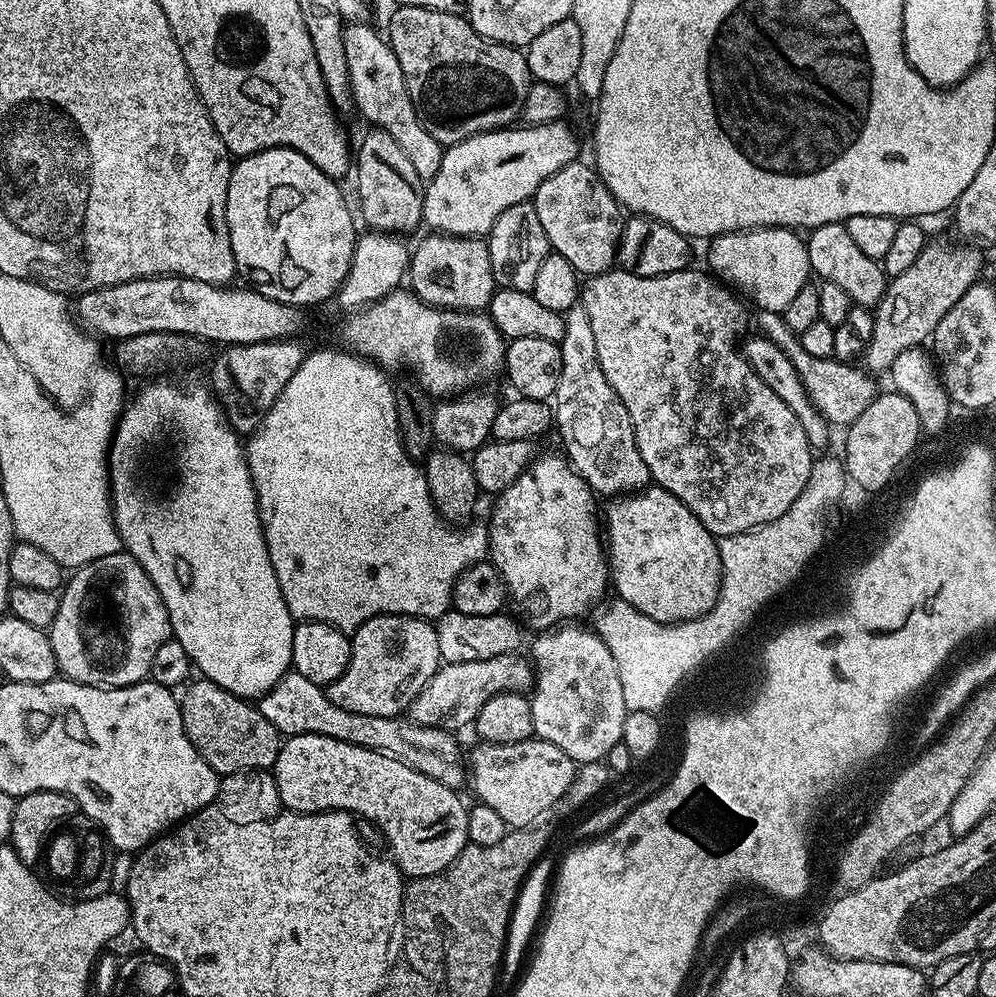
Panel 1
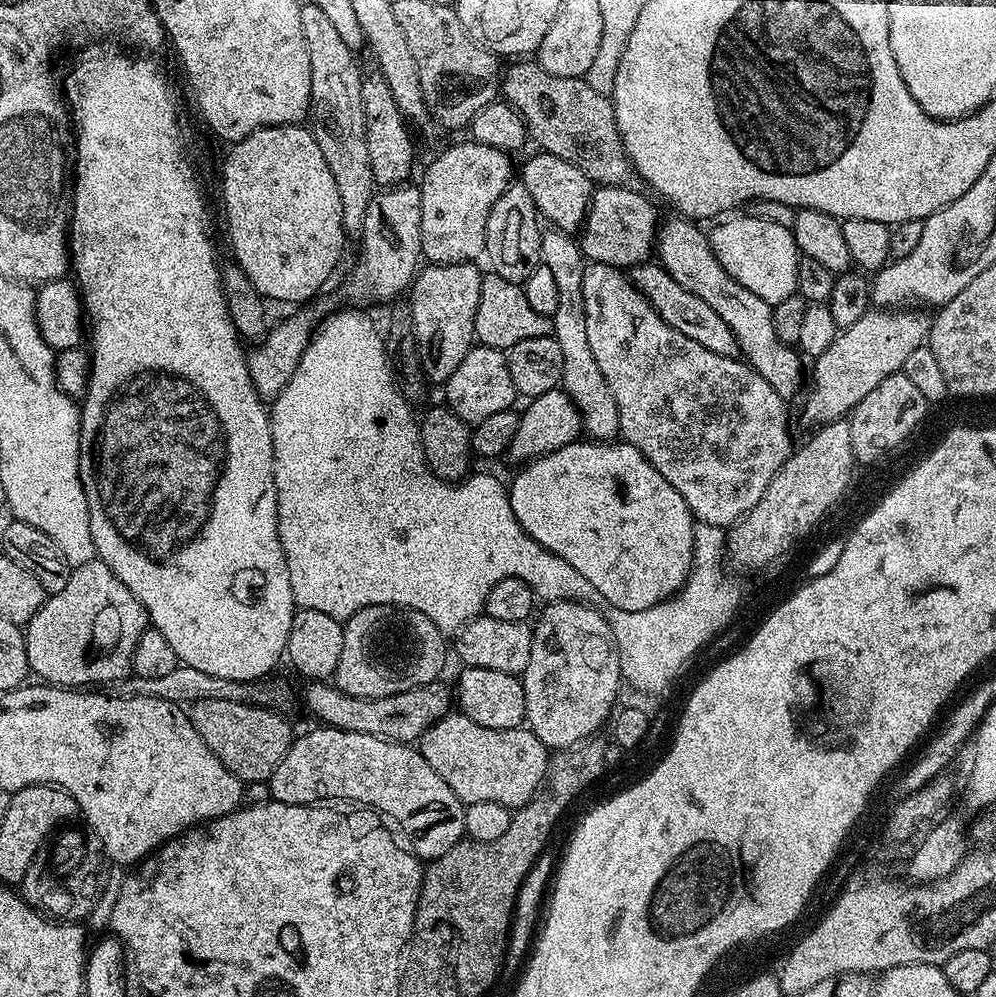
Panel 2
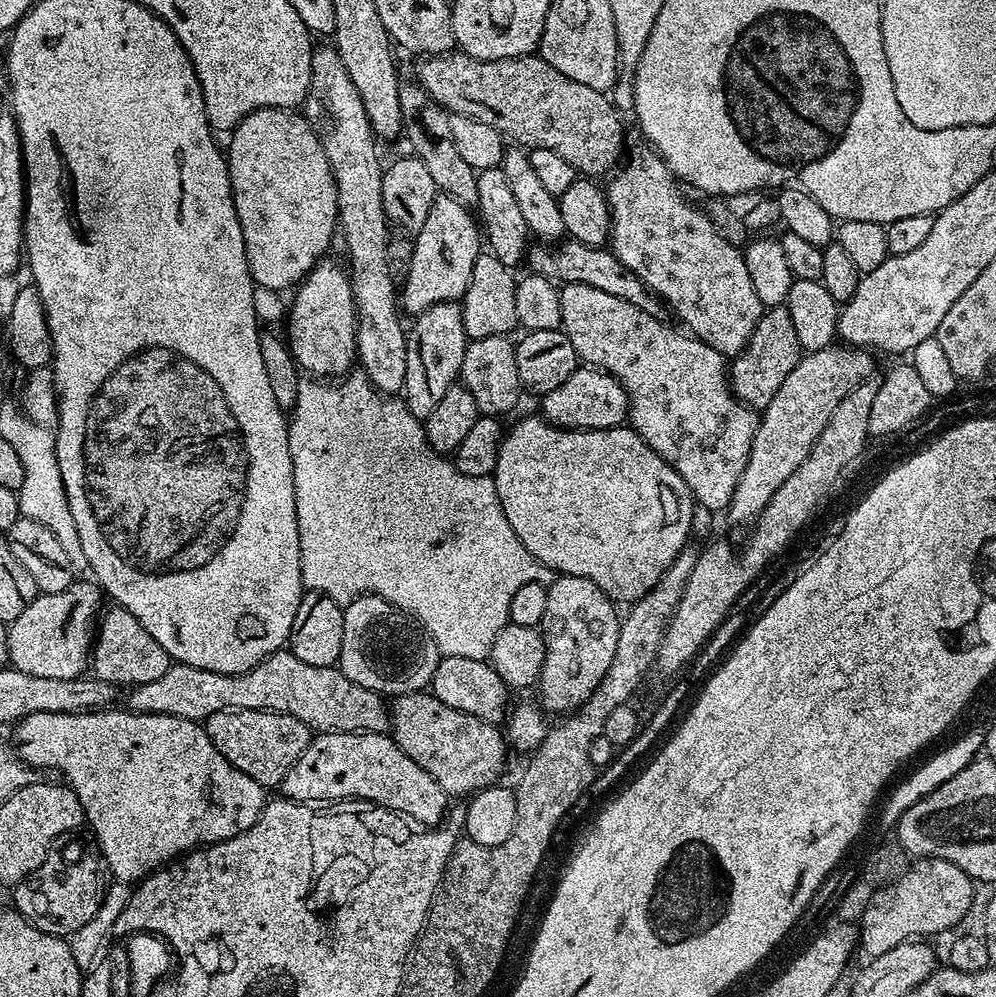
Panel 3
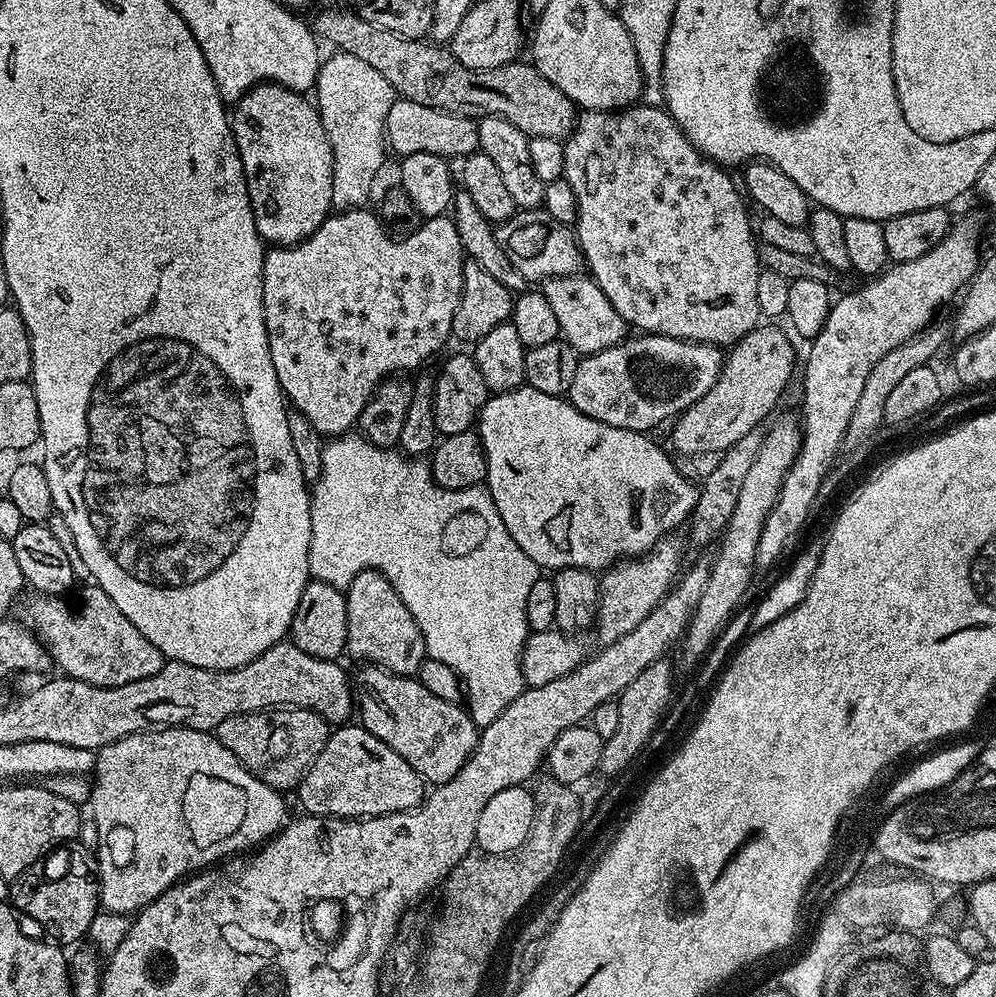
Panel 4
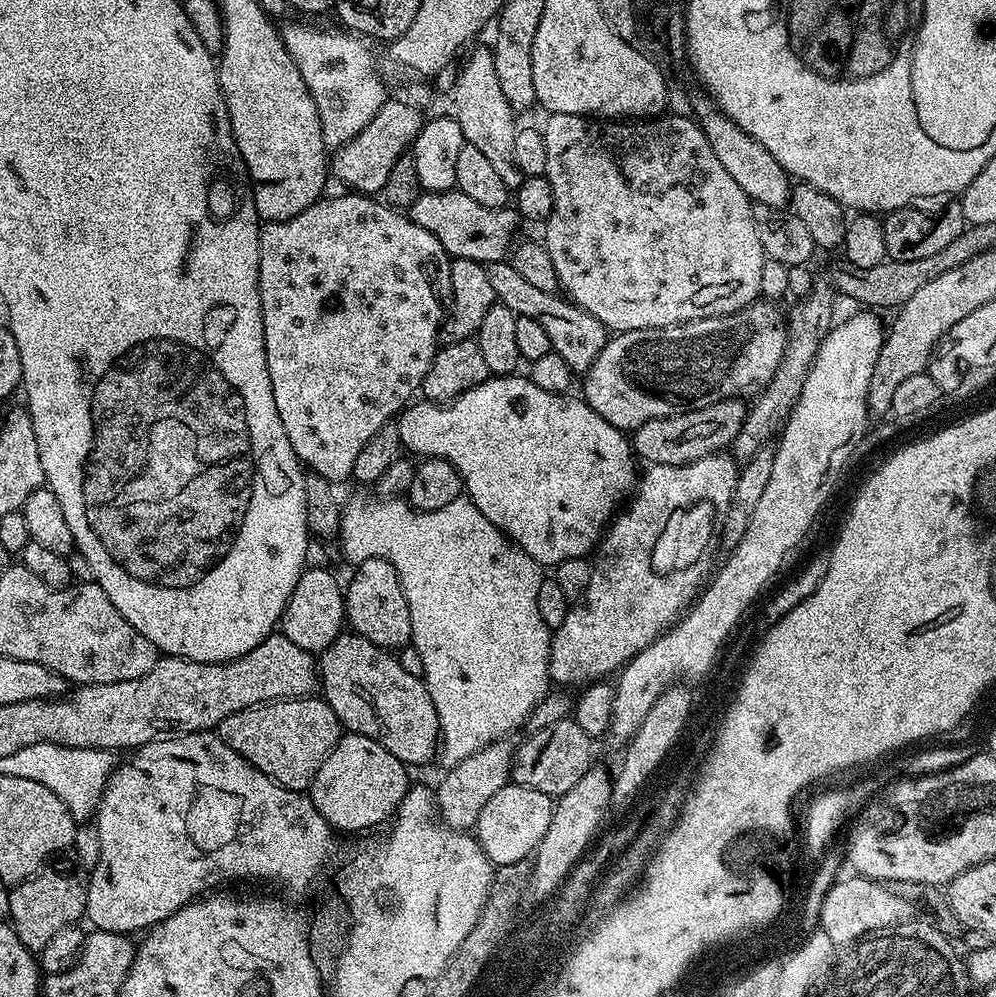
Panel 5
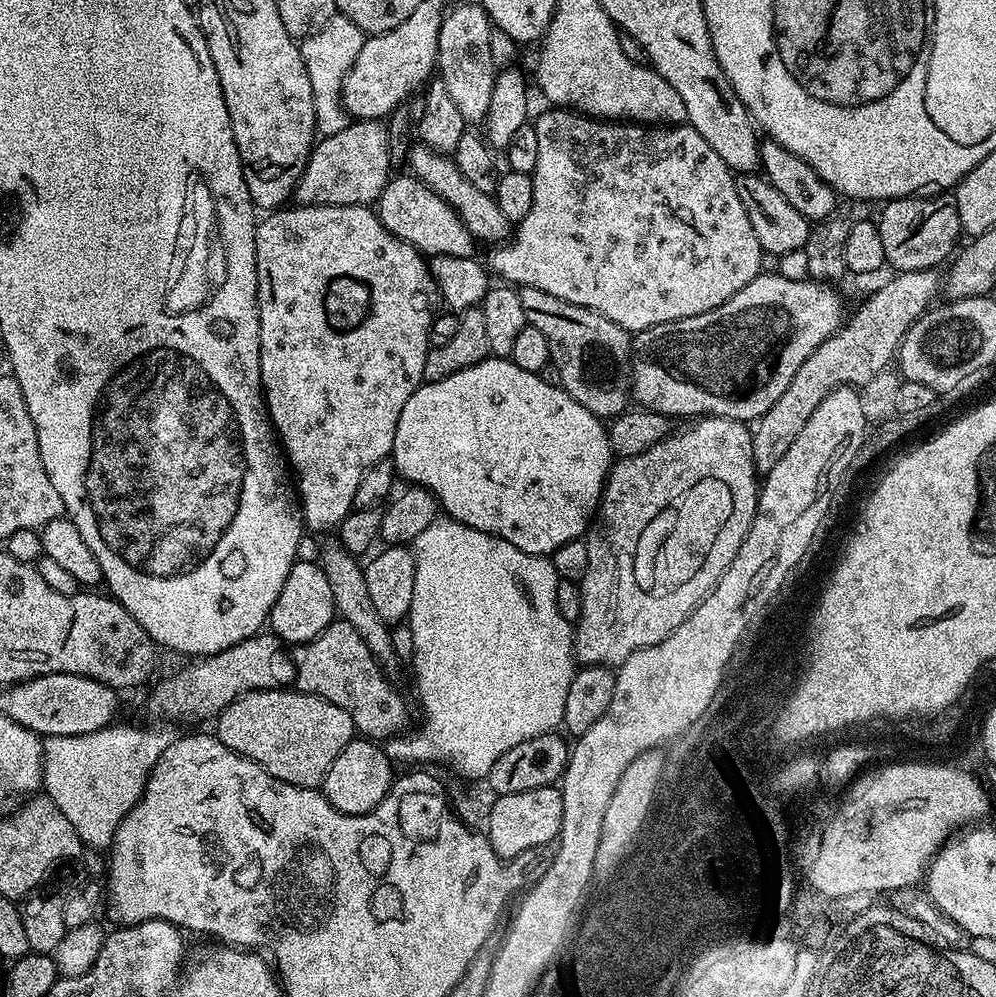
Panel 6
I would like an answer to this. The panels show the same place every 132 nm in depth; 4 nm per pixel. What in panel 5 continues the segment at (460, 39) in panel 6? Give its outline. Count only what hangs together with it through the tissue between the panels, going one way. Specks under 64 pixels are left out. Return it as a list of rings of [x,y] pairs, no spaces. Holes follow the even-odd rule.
[[[491,47],[476,48],[465,58],[464,65],[456,72],[456,84],[451,90],[450,99],[456,107],[454,119],[458,126],[462,126],[465,141],[478,146],[483,156],[494,165],[494,170],[498,170],[502,182],[506,182],[509,190],[515,190],[525,177],[514,162],[514,134],[518,127],[518,116],[502,95],[502,85],[494,71]]]

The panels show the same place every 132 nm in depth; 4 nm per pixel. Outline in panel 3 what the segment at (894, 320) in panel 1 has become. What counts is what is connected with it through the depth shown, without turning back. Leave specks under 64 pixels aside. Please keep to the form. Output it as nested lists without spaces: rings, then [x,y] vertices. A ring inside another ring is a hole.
[[[833,346],[801,355],[798,366],[790,370],[788,377],[782,381],[782,386],[778,386],[774,398],[770,398],[768,405],[762,409],[754,442],[750,446],[750,458],[746,462],[746,470],[742,470],[742,478],[738,478],[738,486],[726,509],[730,523],[745,524],[745,526],[756,523],[762,510],[770,502],[770,498],[774,498],[778,486],[782,486],[782,482],[786,482],[786,478],[790,478],[790,474],[794,474],[798,466],[802,466],[802,461],[806,458],[806,454],[810,454],[818,434],[826,430],[826,422],[830,422],[830,414],[834,414],[834,406],[838,406],[838,402],[842,402],[842,398],[846,398],[846,394],[850,394],[854,386],[858,386],[873,375],[872,356],[871,351],[851,346]]]

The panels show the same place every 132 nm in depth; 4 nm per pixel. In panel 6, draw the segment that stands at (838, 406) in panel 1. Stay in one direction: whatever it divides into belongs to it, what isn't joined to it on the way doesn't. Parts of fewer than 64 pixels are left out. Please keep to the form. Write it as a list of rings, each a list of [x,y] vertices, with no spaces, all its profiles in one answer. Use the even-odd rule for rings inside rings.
[[[552,106],[540,117],[535,117],[534,127],[538,134],[538,162],[530,173],[534,186],[534,203],[530,205],[530,214],[515,225],[509,239],[497,243],[496,248],[486,259],[487,267],[493,277],[501,276],[501,281],[512,286],[527,286],[546,290],[546,294],[554,294],[554,298],[562,298],[566,302],[574,302],[574,306],[586,306],[635,334],[666,322],[674,322],[682,318],[690,318],[694,314],[702,314],[722,306],[742,286],[746,286],[761,275],[760,259],[762,253],[758,246],[758,238],[754,238],[754,226],[750,226],[750,218],[746,218],[746,210],[738,198],[736,176],[731,168],[710,150],[710,142],[698,134],[690,126],[645,126],[635,122],[609,122],[603,118],[585,116],[575,110],[565,110]]]

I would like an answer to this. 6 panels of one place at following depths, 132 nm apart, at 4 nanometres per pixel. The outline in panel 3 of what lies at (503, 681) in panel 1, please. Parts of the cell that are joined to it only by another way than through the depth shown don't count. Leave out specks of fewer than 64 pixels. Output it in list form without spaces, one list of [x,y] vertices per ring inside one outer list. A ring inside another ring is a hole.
[[[281,650],[270,654],[258,666],[238,674],[218,674],[214,670],[198,670],[194,666],[173,663],[172,667],[154,682],[135,685],[128,696],[127,707],[133,712],[149,712],[150,714],[170,714],[178,718],[203,722],[210,714],[218,714],[222,710],[237,708],[238,710],[262,710],[263,712],[285,712],[298,722],[306,722],[313,733],[321,732],[383,732],[390,728],[390,708],[385,697],[374,690],[366,690],[366,686],[358,686],[358,682],[350,682],[339,667],[315,668],[302,658],[294,658],[290,650]]]

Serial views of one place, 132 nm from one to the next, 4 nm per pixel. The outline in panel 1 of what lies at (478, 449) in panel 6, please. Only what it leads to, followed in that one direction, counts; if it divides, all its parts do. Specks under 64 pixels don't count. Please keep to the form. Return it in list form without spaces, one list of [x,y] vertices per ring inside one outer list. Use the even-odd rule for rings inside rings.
[[[649,486],[613,500],[606,516],[606,559],[615,595],[663,624],[705,616],[720,596],[720,555],[712,533],[664,488]]]

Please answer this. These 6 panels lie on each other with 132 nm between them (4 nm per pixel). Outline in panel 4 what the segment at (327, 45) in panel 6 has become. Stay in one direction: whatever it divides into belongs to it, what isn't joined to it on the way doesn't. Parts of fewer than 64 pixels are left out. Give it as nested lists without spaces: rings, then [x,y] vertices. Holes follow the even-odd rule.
[[[339,50],[323,61],[316,75],[314,103],[322,118],[326,138],[330,138],[334,158],[334,194],[332,207],[345,212],[347,208],[363,208],[369,202],[372,183],[384,164],[386,141],[384,123],[397,92],[377,70],[361,58]]]

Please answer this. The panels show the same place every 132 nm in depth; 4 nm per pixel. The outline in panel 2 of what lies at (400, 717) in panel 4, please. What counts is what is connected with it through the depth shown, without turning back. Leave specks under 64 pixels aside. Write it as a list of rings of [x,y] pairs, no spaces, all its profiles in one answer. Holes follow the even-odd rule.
[[[453,710],[447,716],[442,717],[438,722],[434,722],[434,726],[430,726],[420,735],[418,741],[418,750],[422,754],[422,758],[426,758],[426,762],[430,762],[434,774],[438,774],[438,778],[442,778],[442,782],[446,782],[446,786],[450,786],[450,790],[454,790],[454,794],[462,803],[467,806],[474,802],[498,802],[502,806],[510,809],[521,808],[523,804],[528,804],[536,797],[536,793],[541,791],[542,785],[548,775],[548,766],[550,763],[550,749],[543,744],[539,738],[532,733],[531,728],[521,726],[519,728],[511,728],[510,730],[490,730],[490,726],[478,726],[478,722],[474,722],[470,718],[466,718],[463,712]]]

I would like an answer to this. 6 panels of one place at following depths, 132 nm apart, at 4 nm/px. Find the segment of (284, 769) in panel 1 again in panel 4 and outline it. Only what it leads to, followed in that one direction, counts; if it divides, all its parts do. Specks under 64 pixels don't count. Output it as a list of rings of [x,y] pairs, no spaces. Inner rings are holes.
[[[340,726],[329,735],[326,746],[322,746],[322,750],[318,754],[318,758],[314,758],[314,762],[305,770],[304,776],[300,779],[298,785],[298,793],[300,792],[300,804],[308,811],[309,817],[313,816],[342,816],[345,818],[363,818],[365,816],[385,816],[391,812],[411,812],[412,809],[421,807],[422,801],[426,795],[425,781],[412,769],[410,762],[406,762],[406,758],[402,758],[398,754],[394,754],[394,750],[390,750],[390,746],[386,746],[386,742],[382,742],[378,738],[374,738],[374,734],[367,732],[362,726],[356,728],[348,728],[352,726]]]

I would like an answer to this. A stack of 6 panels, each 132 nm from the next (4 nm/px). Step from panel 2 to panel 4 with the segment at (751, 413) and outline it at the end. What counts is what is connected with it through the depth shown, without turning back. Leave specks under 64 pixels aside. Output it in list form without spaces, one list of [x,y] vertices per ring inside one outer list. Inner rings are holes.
[[[591,275],[550,278],[543,281],[542,291],[554,315],[558,317],[562,339],[581,357],[601,352],[615,344],[623,344],[629,335],[630,325],[624,321],[622,314],[618,314],[618,310],[614,310],[614,306],[610,306],[610,298],[602,294]]]

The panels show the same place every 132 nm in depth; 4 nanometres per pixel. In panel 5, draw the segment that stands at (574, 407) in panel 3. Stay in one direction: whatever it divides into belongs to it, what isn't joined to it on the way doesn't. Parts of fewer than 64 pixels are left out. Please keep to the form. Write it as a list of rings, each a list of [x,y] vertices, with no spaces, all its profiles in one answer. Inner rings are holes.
[[[760,298],[755,304],[748,304],[729,316],[687,320],[684,324],[671,324],[665,328],[617,332],[583,373],[582,399],[599,416],[606,418],[610,426],[634,430],[654,418],[680,416],[719,400],[743,397],[743,392],[755,393],[774,378],[786,350],[788,322],[785,313],[776,308],[779,307],[775,303]]]

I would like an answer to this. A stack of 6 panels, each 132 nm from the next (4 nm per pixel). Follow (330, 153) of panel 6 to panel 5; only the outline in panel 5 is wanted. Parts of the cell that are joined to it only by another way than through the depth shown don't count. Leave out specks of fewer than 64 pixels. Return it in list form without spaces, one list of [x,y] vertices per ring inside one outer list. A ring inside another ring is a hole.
[[[385,99],[382,110],[370,118],[370,122],[350,142],[335,149],[330,156],[330,172],[345,184],[345,189],[355,190],[360,194],[380,194],[386,186],[386,178],[398,162],[400,156],[411,149],[420,128],[425,123],[425,117],[412,104],[404,100]]]

